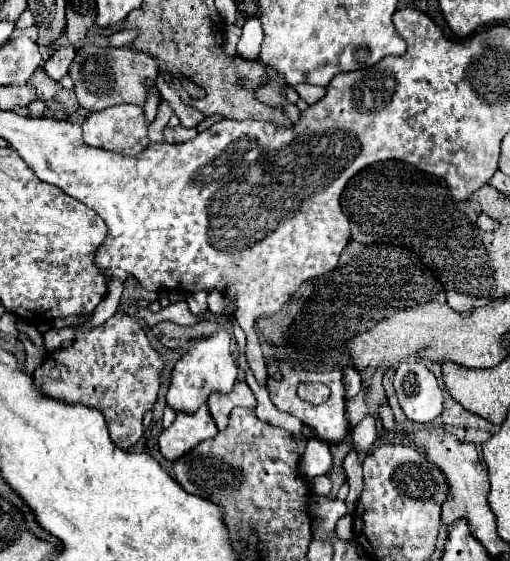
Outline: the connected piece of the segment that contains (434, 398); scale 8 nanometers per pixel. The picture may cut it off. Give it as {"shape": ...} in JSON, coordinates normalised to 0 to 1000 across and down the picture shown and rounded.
{"shape":[[[822,643],[782,647],[771,676],[790,736],[818,754],[845,754],[865,740],[869,697],[853,668]]]}

